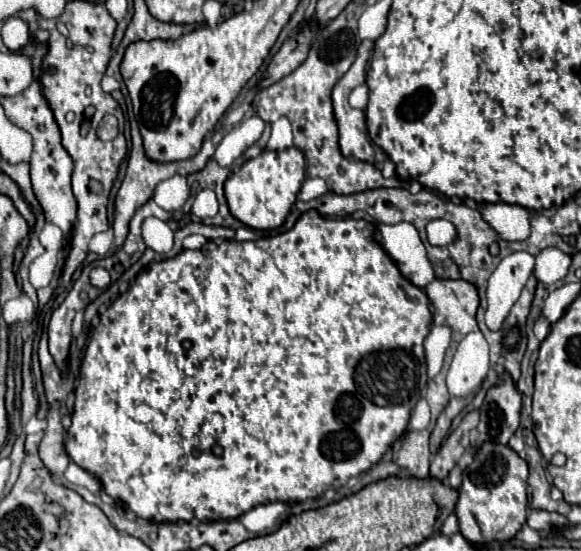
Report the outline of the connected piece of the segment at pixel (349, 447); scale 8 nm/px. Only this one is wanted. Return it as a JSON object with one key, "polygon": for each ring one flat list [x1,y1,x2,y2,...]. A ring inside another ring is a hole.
{"polygon":[[310,209,310,211,302,213,300,219,294,223,294,227,286,233,278,233,278,235,272,235,272,237,262,237,258,241,244,241,244,243,240,243,240,241,208,241,204,247,200,247,196,251,182,251,172,259,150,263,146,269,140,271,134,285,126,293,122,293,108,307,108,311,104,315,100,315,100,323,92,329,90,337,88,337,88,347,86,347,86,353,84,353,84,359,82,359,82,369,80,369,80,381,78,381,78,387,76,387,72,427,68,429,68,437,66,437,66,453,74,459,74,463,88,469,90,473,96,473,96,477,100,477,100,481,104,485,104,491,116,501,120,508,136,513,136,517,140,517,140,519,156,519,158,523,160,521,192,521,192,519,198,519,198,521,236,519,256,505,264,505,264,503,272,503,272,501,296,503,296,501,306,501,306,499,320,497,324,491,328,491,332,487,338,489,338,487,346,485,348,479,366,473,406,433,410,411,414,409,418,399,426,393,428,377,426,377,426,359,424,359,422,343,424,343,424,339,430,331,430,325,432,325,430,301,428,301,426,293,420,287,412,285,406,277,402,277,396,263,390,259,390,255,384,251,384,247,374,239,374,231,376,231,376,223,372,223,372,221,354,219,350,215,332,219,332,217,324,217,318,211]]}

